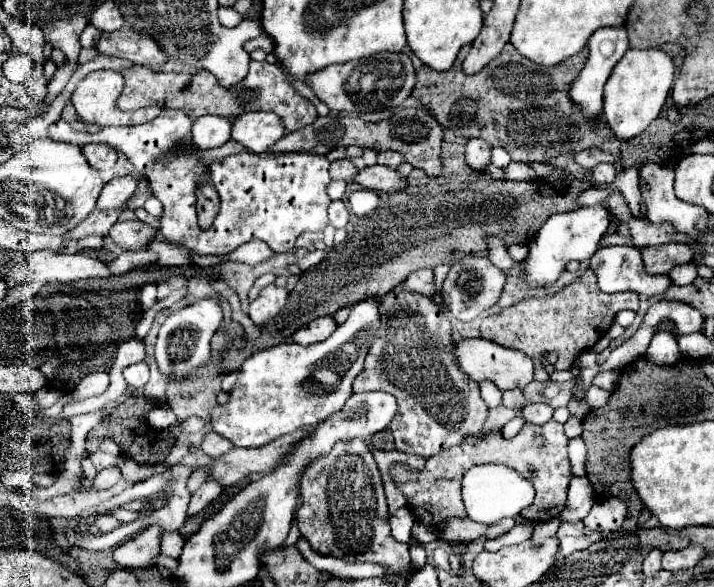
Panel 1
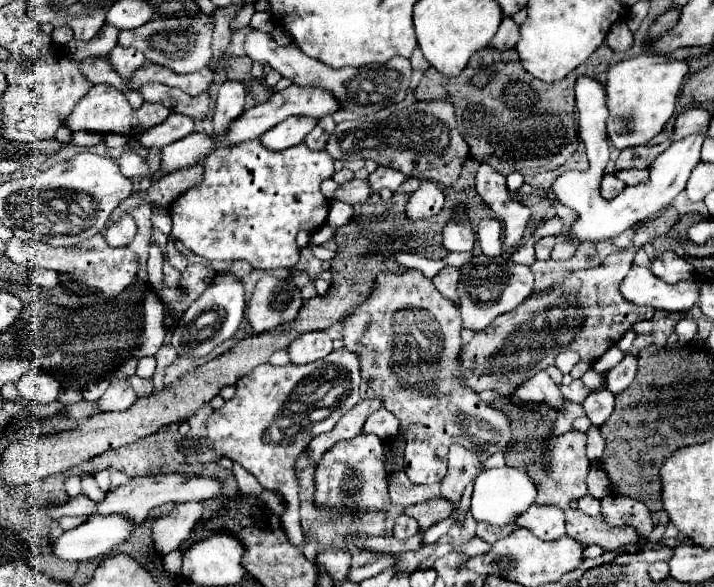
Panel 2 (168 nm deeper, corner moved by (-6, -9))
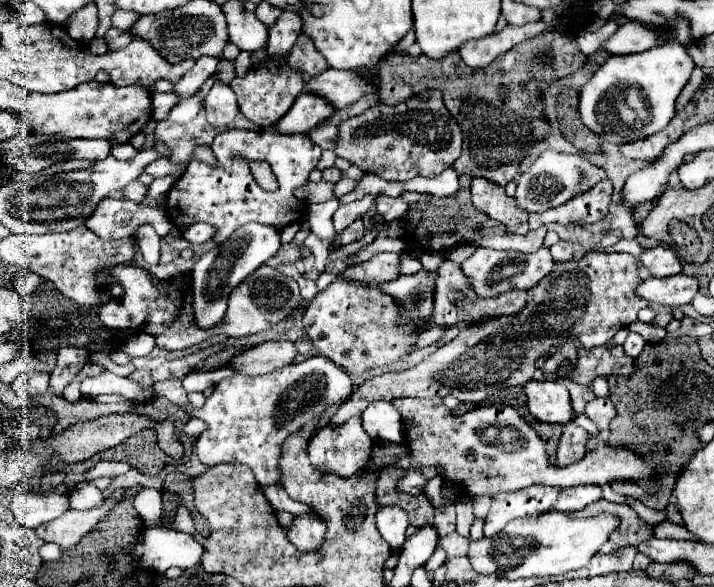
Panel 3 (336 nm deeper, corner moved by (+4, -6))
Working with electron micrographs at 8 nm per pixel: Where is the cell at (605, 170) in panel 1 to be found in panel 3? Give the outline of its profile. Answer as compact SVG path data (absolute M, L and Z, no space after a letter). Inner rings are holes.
M603 179L595 187L591 187L585 195L579 195L557 209L549 209L541 215L537 213L529 215L529 227L537 229L547 223L561 223L561 225L597 223L607 217L611 197L613 197L613 185L609 179Z

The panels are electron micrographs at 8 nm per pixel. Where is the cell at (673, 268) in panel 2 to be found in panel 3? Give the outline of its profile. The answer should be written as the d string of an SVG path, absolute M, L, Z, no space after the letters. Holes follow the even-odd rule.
M669 247L647 249L647 251L643 251L643 255L639 259L653 273L653 277L671 277L671 275L681 273L681 269L683 269L679 255Z

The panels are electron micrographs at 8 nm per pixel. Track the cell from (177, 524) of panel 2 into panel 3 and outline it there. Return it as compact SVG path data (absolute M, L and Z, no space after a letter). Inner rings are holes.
M143 487L135 495L135 499L133 499L133 507L137 509L137 513L145 521L151 521L155 525L161 523L161 517L163 517L163 497L161 497L161 491Z

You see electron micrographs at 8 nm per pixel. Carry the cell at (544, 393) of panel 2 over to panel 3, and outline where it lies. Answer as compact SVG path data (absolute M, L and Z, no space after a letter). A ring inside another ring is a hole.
M529 381L525 385L527 391L527 405L529 411L545 423L569 423L573 421L575 413L571 407L569 391L559 381Z

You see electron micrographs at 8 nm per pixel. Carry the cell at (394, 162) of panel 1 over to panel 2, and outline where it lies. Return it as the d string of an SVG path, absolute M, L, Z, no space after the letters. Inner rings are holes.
M379 166L373 174L369 174L369 184L375 192L383 190L383 188L389 188L391 192L395 192L401 184L403 184L405 176L399 174L399 170L391 170L387 166Z

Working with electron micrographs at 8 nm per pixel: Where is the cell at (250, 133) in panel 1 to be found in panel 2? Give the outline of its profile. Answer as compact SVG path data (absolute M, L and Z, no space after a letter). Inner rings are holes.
M291 116L283 122L279 122L277 126L273 126L271 130L263 132L259 142L263 142L263 146L267 146L267 150L287 150L295 144L301 144L303 138L313 130L315 126L315 118L309 116Z

